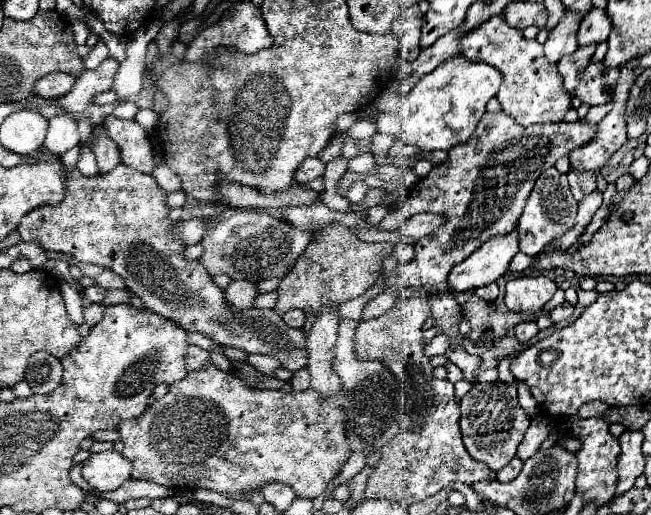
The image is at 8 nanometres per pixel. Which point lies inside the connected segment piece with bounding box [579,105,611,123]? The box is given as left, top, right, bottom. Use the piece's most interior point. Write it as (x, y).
(595, 114)

